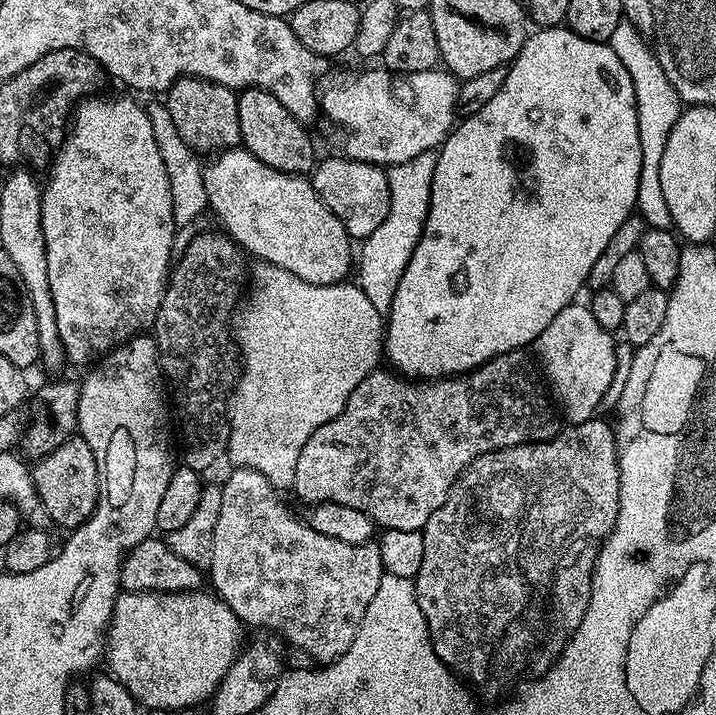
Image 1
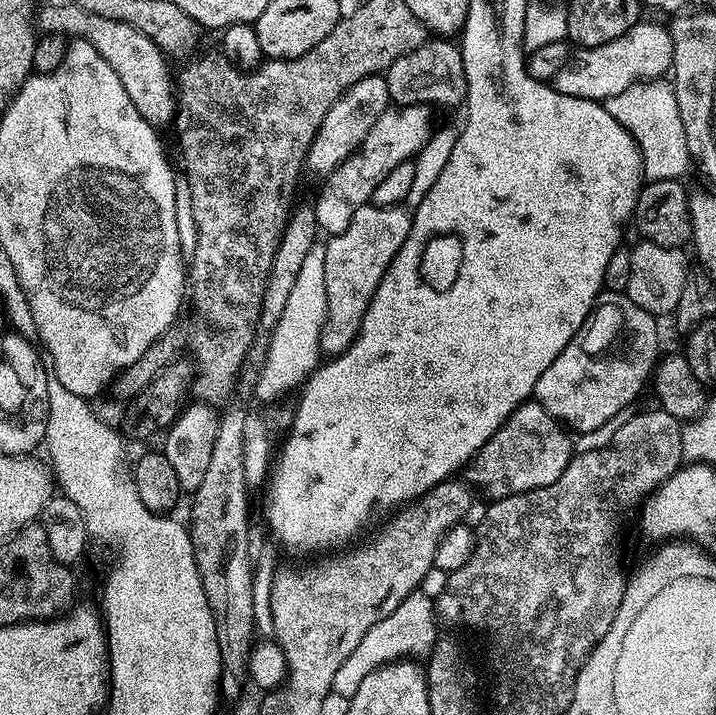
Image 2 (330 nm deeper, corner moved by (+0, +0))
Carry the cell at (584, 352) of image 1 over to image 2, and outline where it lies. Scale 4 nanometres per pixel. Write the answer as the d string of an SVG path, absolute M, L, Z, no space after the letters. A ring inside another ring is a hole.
M612 294L607 298L609 300L601 299L597 303L578 334L570 338L566 350L562 350L562 354L558 354L558 358L546 366L542 378L538 378L536 383L535 403L544 407L573 433L596 432L603 424L610 423L623 408L630 407L635 402L636 395L643 390L644 383L649 383L662 352L662 345L658 342L656 317L651 312L642 310L642 306L635 304L627 294Z

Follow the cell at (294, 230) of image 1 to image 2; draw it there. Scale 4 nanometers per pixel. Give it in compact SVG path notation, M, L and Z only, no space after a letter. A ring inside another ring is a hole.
M75 2L44 4L41 8L39 5L34 12L34 24L41 33L58 32L88 40L90 46L94 46L94 50L106 58L114 74L122 78L122 86L126 86L130 102L134 102L138 114L142 114L142 118L146 118L146 122L150 122L153 128L164 130L171 122L172 115L178 112L178 92L174 87L174 76L168 73L169 61L160 47L134 26L114 18L102 18L102 14L90 14Z

